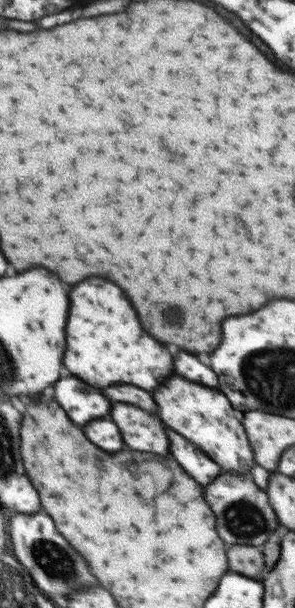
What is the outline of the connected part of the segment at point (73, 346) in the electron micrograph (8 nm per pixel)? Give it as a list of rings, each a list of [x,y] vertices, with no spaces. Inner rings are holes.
[[[86,279],[70,291],[70,317],[66,325],[66,355],[64,365],[72,375],[110,387],[112,383],[132,383],[152,391],[162,385],[174,371],[174,359],[168,347],[152,339],[136,317],[134,307],[120,287],[106,279]]]

